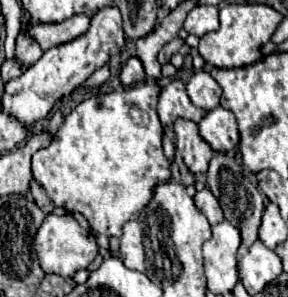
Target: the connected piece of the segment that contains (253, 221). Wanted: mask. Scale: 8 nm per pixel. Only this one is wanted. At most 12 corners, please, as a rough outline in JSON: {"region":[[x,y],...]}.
{"region":[[212,152],[208,188],[242,232],[258,240],[264,196],[232,154]]}

